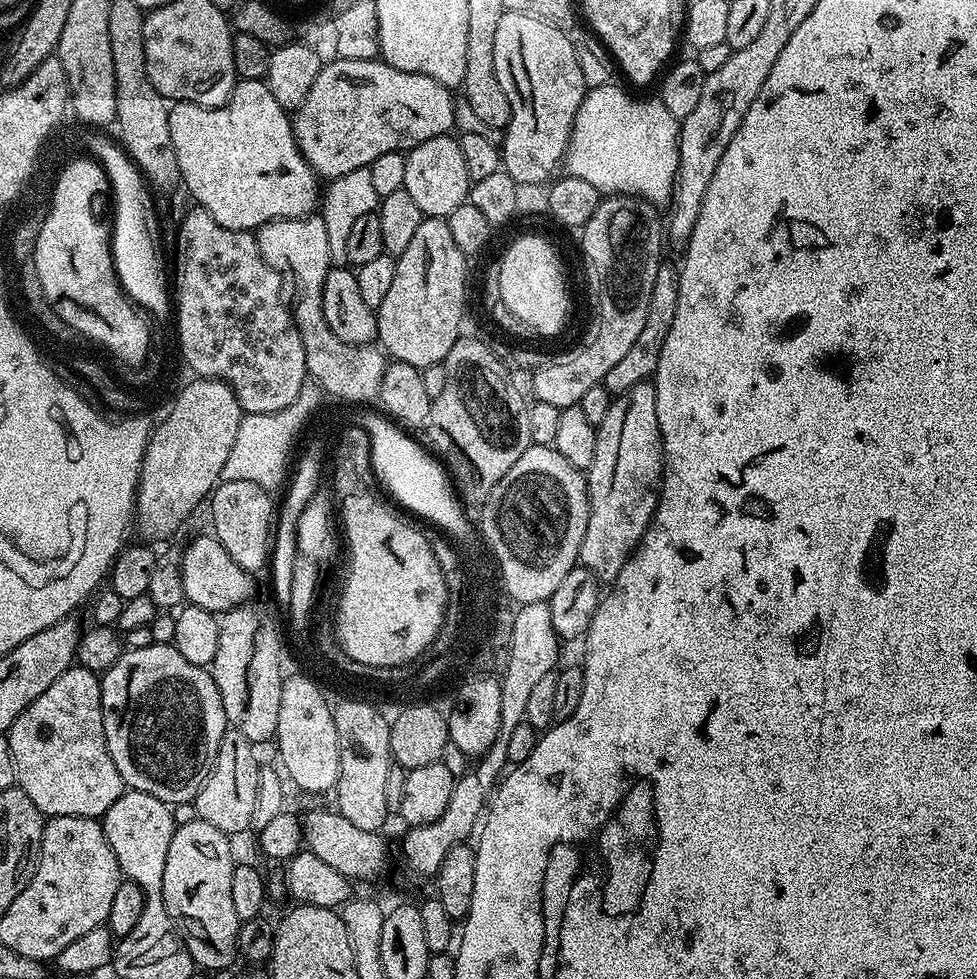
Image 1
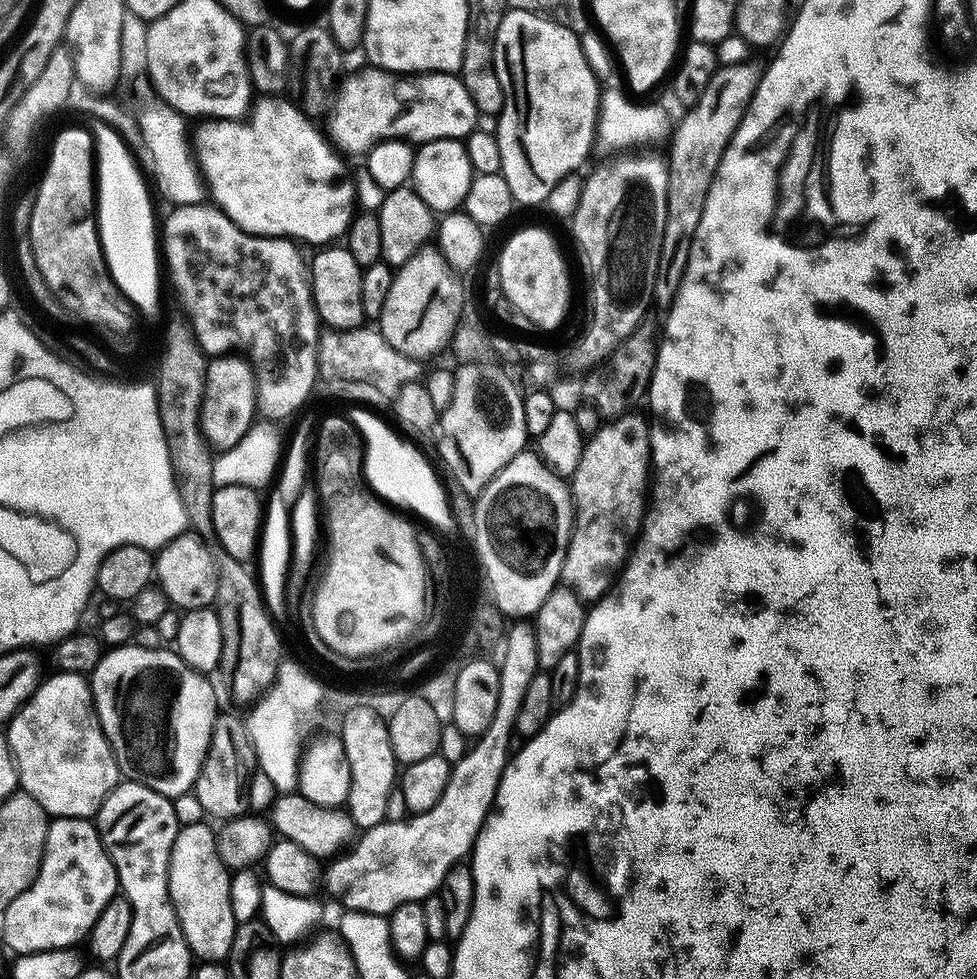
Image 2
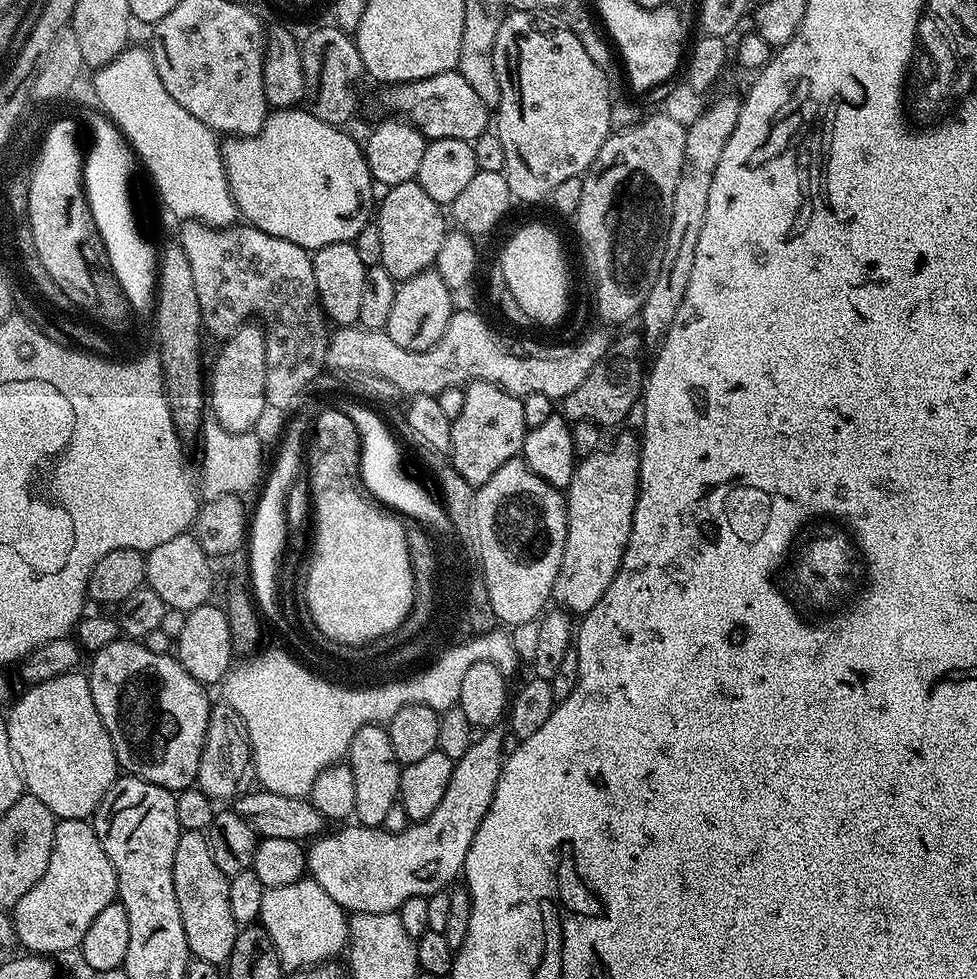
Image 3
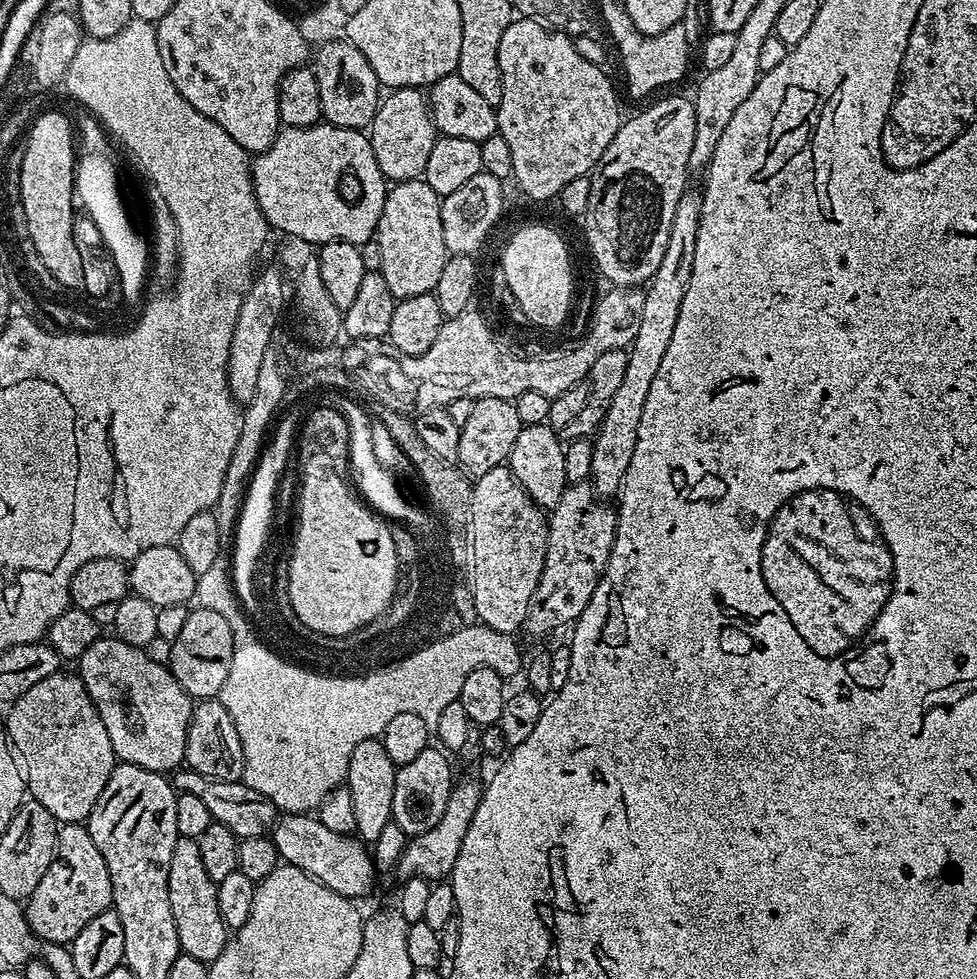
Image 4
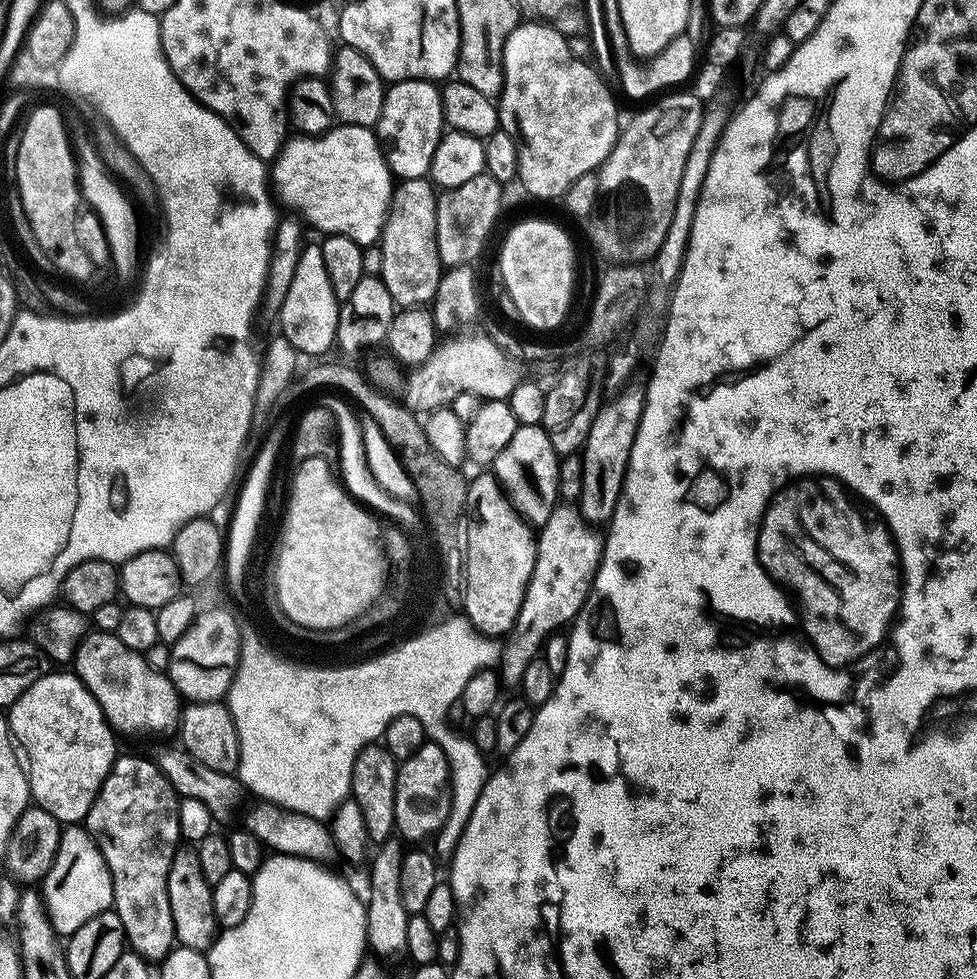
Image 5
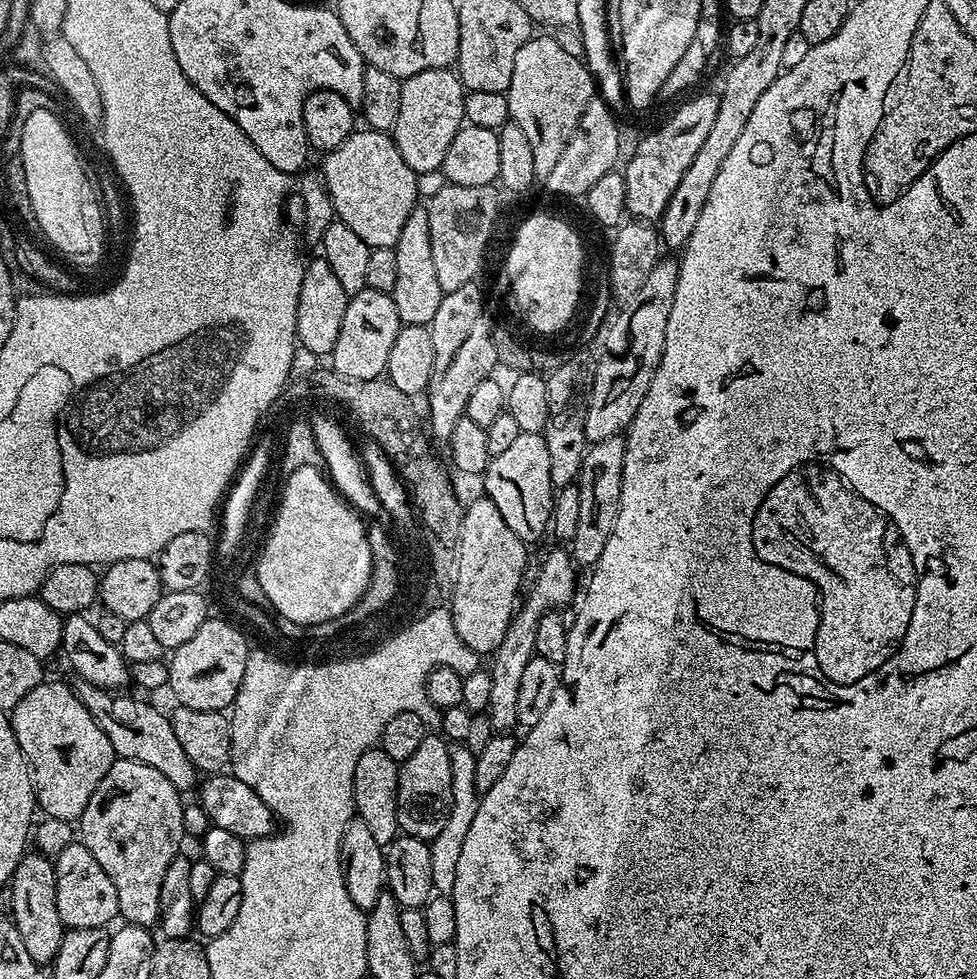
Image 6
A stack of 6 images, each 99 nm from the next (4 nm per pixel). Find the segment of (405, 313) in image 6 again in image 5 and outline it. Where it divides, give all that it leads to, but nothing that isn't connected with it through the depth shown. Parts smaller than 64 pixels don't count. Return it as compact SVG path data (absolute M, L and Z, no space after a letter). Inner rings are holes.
M428 178L400 180L394 188L392 202L388 208L388 218L384 223L384 232L378 241L378 247L382 250L382 270L379 277L383 280L386 290L390 290L390 298L401 309L428 306L436 298L436 291L442 275L442 265L438 254L438 238L436 237L437 199L437 189Z

